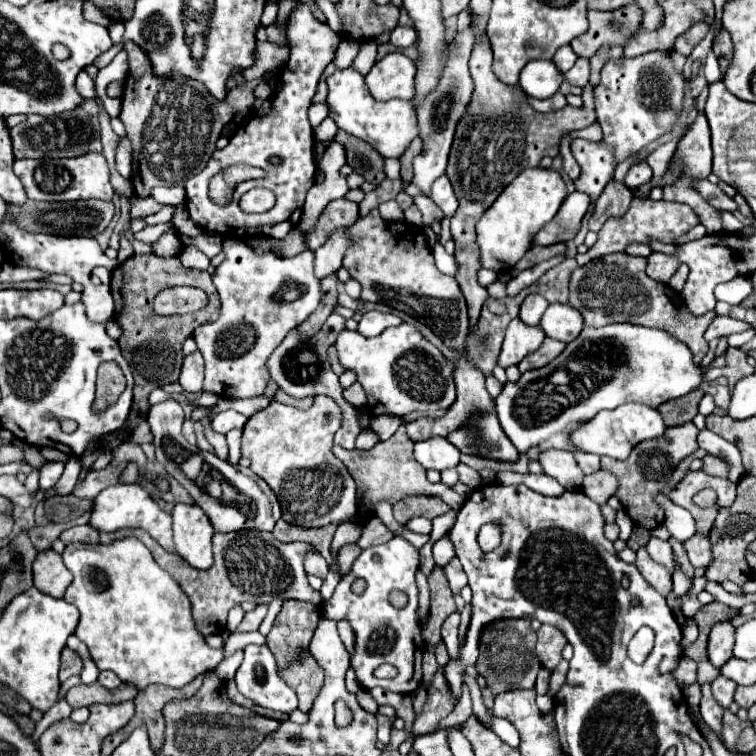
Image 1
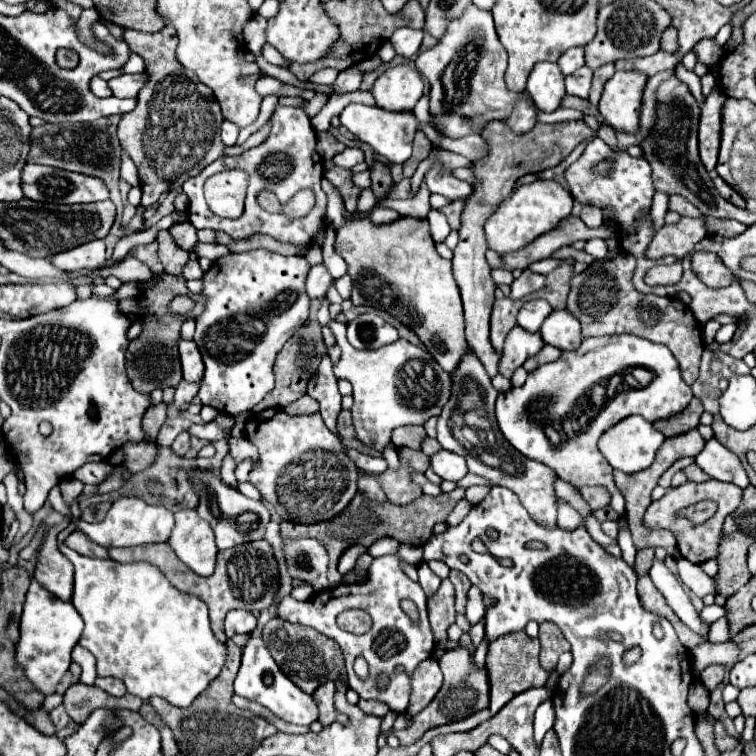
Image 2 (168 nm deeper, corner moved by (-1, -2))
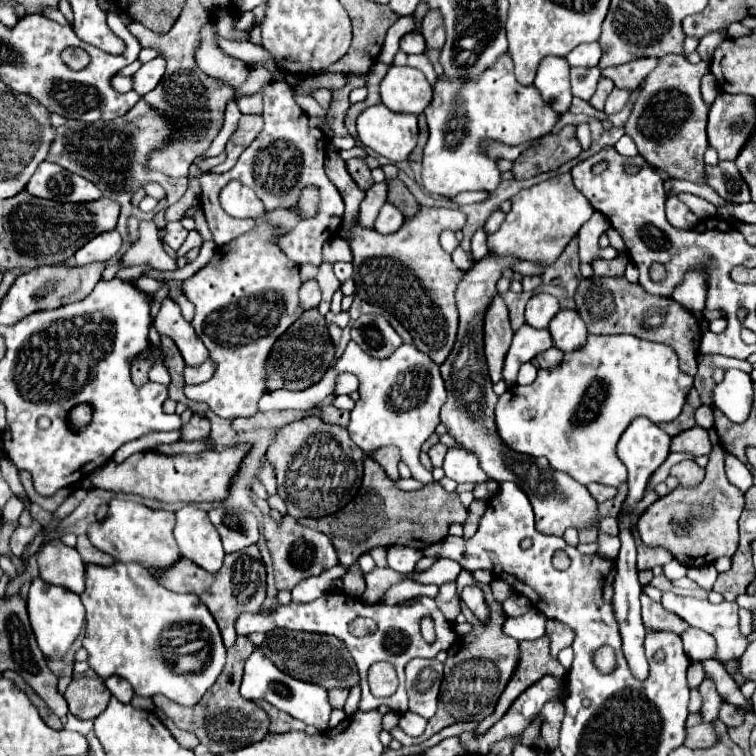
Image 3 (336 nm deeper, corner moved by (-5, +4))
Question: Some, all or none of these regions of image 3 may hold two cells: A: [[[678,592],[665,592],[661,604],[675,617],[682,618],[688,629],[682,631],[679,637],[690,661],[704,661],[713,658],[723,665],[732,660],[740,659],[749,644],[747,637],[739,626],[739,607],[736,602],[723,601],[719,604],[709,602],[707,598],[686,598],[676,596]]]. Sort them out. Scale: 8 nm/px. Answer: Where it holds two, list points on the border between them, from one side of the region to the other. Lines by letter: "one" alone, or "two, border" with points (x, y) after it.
A: two, border (688, 627), (698, 627), (713, 638), (714, 652), (711, 655), (712, 657)

